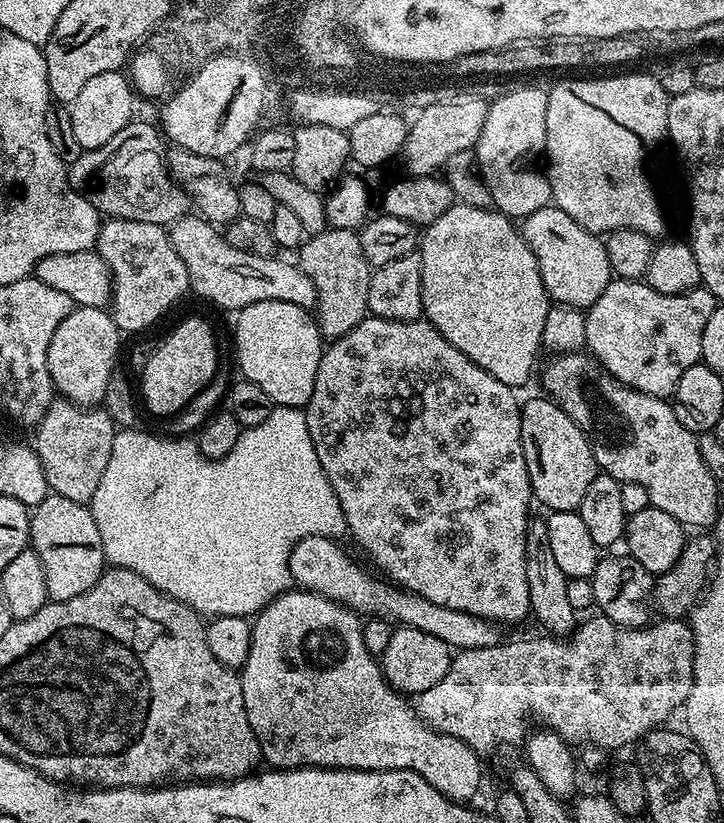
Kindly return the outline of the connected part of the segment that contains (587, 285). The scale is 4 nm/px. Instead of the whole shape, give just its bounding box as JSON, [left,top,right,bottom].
[522,206,614,310]

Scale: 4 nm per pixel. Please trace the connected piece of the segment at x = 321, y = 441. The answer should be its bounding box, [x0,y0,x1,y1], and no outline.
[303,314,534,626]

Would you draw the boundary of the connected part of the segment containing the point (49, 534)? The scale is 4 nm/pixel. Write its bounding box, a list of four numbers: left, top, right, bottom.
[28,494,106,601]

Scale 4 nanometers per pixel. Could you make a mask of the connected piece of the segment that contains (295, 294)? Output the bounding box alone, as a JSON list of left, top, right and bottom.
[170,214,316,310]

